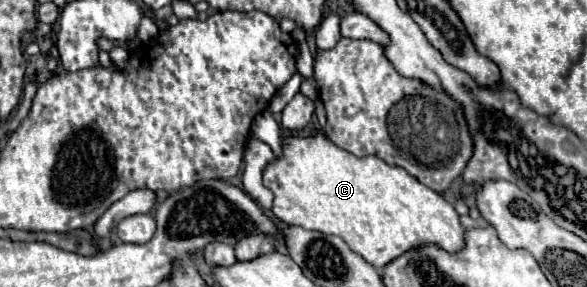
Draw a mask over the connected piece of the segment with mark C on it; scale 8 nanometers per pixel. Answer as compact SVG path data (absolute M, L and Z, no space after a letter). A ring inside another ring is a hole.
M316 132L316 134L290 134L290 136L282 138L280 144L282 144L282 154L280 154L278 158L274 158L272 162L266 164L266 168L264 168L264 172L262 172L262 178L264 178L264 186L266 186L268 190L272 190L272 194L274 194L272 212L274 212L274 216L276 216L278 220L282 220L284 224L296 224L296 226L302 226L302 228L306 228L306 230L318 230L318 232L322 232L322 234L340 236L340 238L350 246L352 252L360 254L360 256L362 256L368 264L372 264L376 270L380 270L382 266L386 266L388 262L392 262L394 258L398 258L400 254L404 254L406 250L416 248L416 246L426 244L426 242L438 244L440 248L444 248L444 250L448 250L448 252L458 252L458 250L462 250L462 246L464 246L464 228L460 226L458 214L456 214L456 210L452 208L452 204L446 202L438 192L434 192L434 190L426 188L424 184L420 184L418 180L414 180L414 176L410 176L404 168L390 166L390 164L386 164L382 158L378 158L376 154L358 158L358 156L354 156L354 154L350 154L350 152L338 148L336 144L332 144L322 132Z

